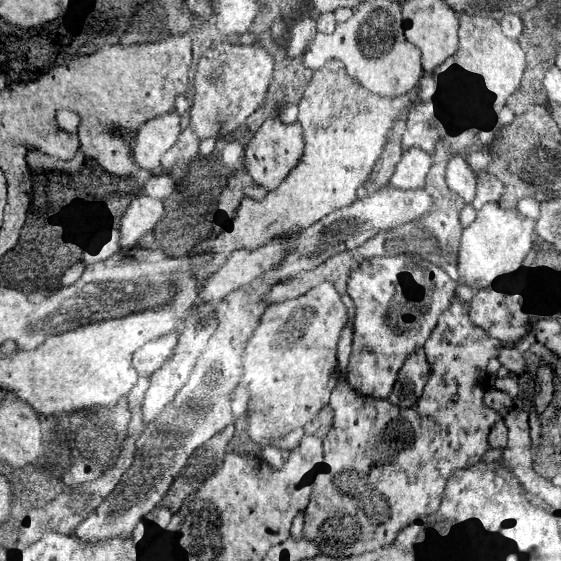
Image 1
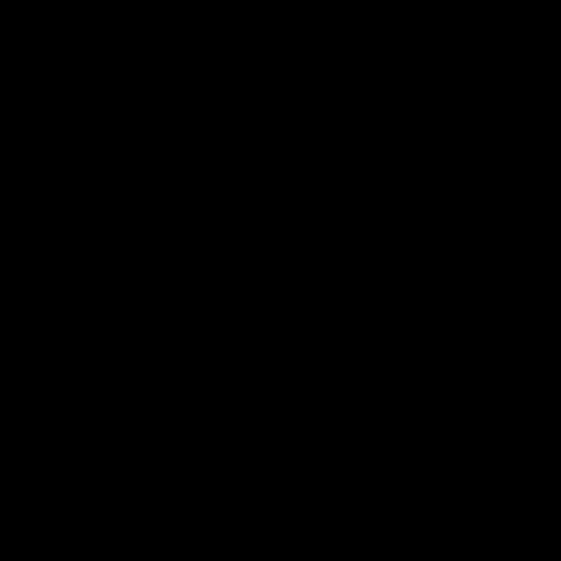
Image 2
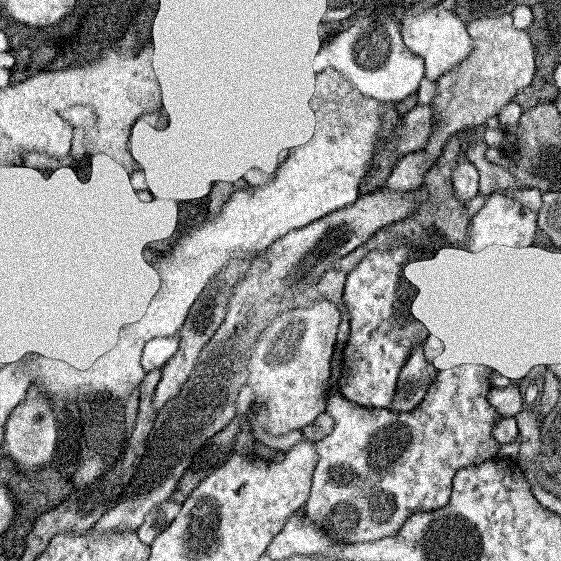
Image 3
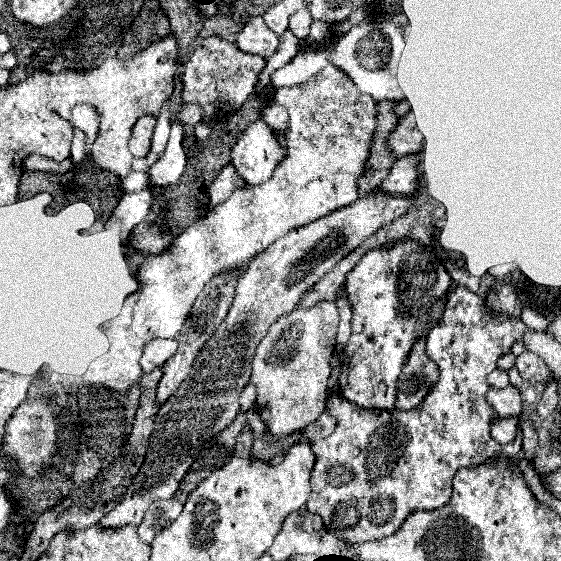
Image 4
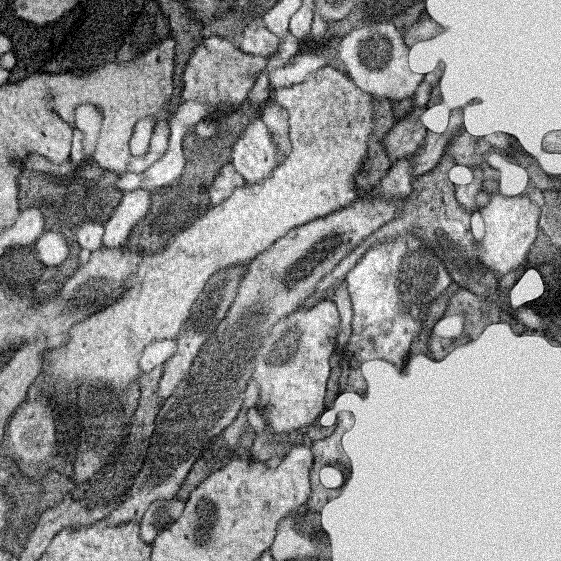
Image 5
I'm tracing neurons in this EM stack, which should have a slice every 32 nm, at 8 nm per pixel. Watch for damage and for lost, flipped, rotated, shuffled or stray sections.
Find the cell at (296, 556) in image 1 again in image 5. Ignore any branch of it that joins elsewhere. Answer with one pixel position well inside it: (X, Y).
(303, 534)

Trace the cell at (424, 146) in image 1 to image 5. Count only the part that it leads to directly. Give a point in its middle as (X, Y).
(403, 141)

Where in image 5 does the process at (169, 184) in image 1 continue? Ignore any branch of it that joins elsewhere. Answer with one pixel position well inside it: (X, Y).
(127, 182)

